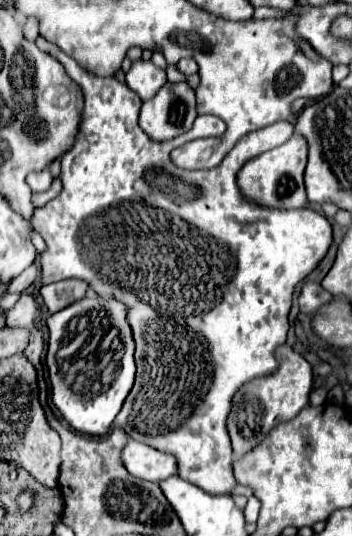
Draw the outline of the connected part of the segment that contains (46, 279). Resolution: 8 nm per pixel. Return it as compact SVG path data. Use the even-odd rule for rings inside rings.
M39 36L35 40L35 44L51 54L53 58L57 58L65 72L81 86L83 96L85 96L85 106L83 106L83 116L81 116L81 126L77 130L75 142L71 146L71 150L67 150L61 156L61 180L63 180L63 190L57 198L53 198L51 202L47 202L45 206L37 208L31 222L35 226L35 230L43 236L47 250L45 254L41 254L41 280L43 284L51 284L57 280L65 280L65 278L81 278L85 282L89 282L91 290L95 290L99 296L113 296L117 300L121 300L123 304L127 304L129 314L127 320L131 322L133 328L133 336L135 336L135 360L137 360L137 376L135 376L135 384L133 390L129 392L119 416L115 418L115 426L121 426L133 440L143 442L147 446L153 446L165 454L171 454L177 458L177 466L179 466L179 476L195 486L199 486L201 490L209 492L209 494L231 494L231 490L237 486L237 480L233 476L233 450L231 450L231 440L227 434L227 418L229 418L229 410L231 410L231 402L235 392L245 386L247 382L255 380L255 378L263 378L267 374L277 372L279 362L275 358L275 350L287 340L287 330L289 330L289 322L287 322L287 314L291 310L291 296L295 286L311 274L311 270L323 260L323 256L327 254L331 242L333 242L333 228L329 224L329 220L311 210L311 208L299 208L299 210L281 210L281 208L261 208L253 202L249 202L239 186L237 186L237 172L241 170L241 164L245 164L247 160L255 158L257 154L271 150L279 144L283 144L291 134L293 134L293 124L291 122L275 122L263 130L255 130L247 136L243 136L235 148L227 154L227 158L223 160L221 166L211 168L211 170L181 170L175 168L175 164L171 164L169 152L173 148L177 148L177 144L185 144L189 140L195 138L220 137L226 130L226 124L216 116L199 116L193 124L193 128L173 140L167 142L155 142L151 140L139 126L139 108L141 108L141 98L127 88L127 84L117 82L113 76L93 76L87 72L87 68L79 66L79 62L75 62L75 58L67 56L63 50L59 50L55 44L47 42L43 36Z

